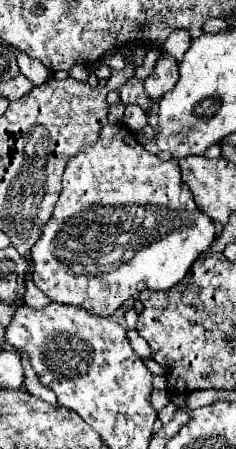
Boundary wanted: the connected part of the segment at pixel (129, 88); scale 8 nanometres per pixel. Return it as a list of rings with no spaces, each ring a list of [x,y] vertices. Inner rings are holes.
[[[129,78],[121,90],[119,90],[119,96],[121,96],[121,102],[123,104],[137,104],[143,108],[143,112],[151,112],[151,98],[147,96],[145,88],[143,88],[143,78]]]

